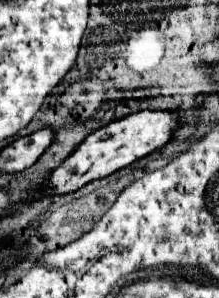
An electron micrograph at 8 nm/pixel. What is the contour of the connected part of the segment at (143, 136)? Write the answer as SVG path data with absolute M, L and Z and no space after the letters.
M138 111L118 121L112 121L100 127L100 131L90 133L88 139L84 139L84 143L80 143L80 147L62 163L62 167L52 171L52 179L44 183L44 191L48 191L50 195L66 195L84 187L90 181L108 177L114 171L128 167L130 163L160 149L172 137L176 127L178 117L174 111Z

